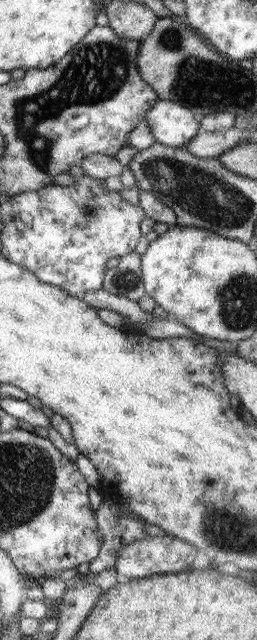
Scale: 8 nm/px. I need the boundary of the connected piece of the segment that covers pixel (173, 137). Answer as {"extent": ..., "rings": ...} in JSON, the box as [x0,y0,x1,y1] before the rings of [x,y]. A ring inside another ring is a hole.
{"extent":[145,100,201,148],"rings":[[[158,100],[145,119],[156,143],[172,148],[185,147],[201,130],[200,117],[182,103]]]}

